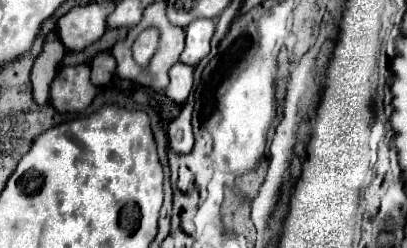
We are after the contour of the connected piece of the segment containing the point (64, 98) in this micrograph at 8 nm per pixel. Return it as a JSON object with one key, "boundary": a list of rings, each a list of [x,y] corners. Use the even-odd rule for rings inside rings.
{"boundary":[[[65,66],[51,84],[51,106],[57,112],[83,112],[95,98],[95,86],[89,80],[89,66]]]}

